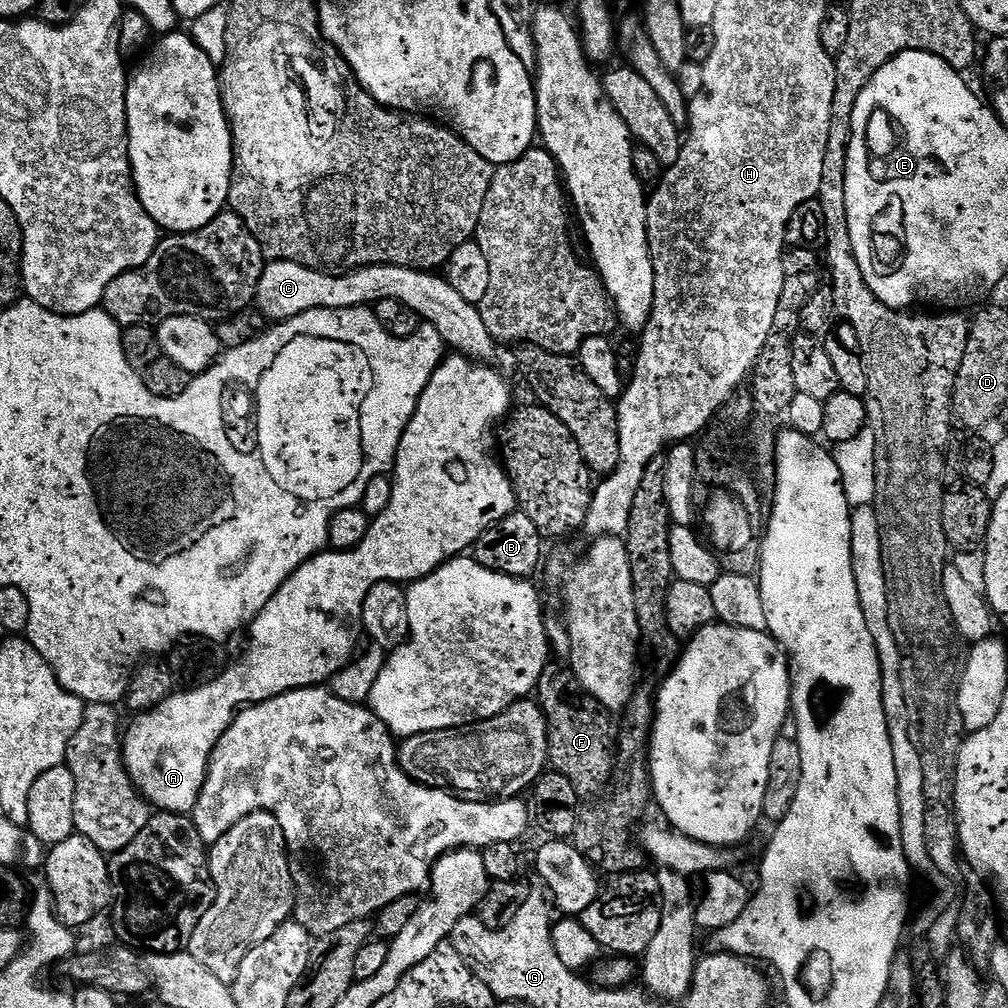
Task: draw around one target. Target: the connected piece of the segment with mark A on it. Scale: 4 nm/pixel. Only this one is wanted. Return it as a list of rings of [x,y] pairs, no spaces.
[[[459,354],[445,355],[437,368],[433,370],[426,390],[422,390],[422,398],[418,402],[418,406],[414,410],[414,414],[402,434],[402,442],[396,451],[394,475],[391,477],[392,493],[390,494],[390,506],[386,506],[386,510],[382,510],[382,514],[373,520],[359,506],[347,508],[346,510],[338,510],[338,514],[334,514],[334,518],[330,518],[328,548],[331,550],[325,550],[319,556],[312,556],[305,564],[298,566],[298,570],[294,570],[294,574],[290,574],[290,578],[286,578],[284,585],[276,591],[274,598],[270,598],[270,602],[266,602],[266,606],[256,615],[255,620],[252,621],[247,629],[247,632],[249,631],[248,649],[244,652],[244,660],[238,661],[237,664],[236,661],[229,663],[224,673],[221,676],[215,676],[209,684],[197,683],[195,686],[192,686],[196,688],[190,689],[189,692],[183,692],[183,690],[173,692],[172,696],[162,701],[158,707],[151,708],[149,712],[139,713],[133,719],[136,721],[129,728],[127,725],[126,731],[122,736],[124,765],[128,767],[128,773],[130,774],[130,778],[136,783],[136,789],[148,801],[149,805],[166,812],[191,813],[193,806],[198,802],[198,794],[204,785],[204,779],[208,773],[208,760],[212,756],[214,746],[222,738],[224,731],[232,725],[232,721],[236,719],[237,712],[247,705],[261,704],[270,698],[281,696],[287,692],[293,692],[299,688],[315,688],[327,685],[331,681],[332,676],[338,674],[338,670],[345,668],[354,659],[358,652],[356,639],[361,639],[362,636],[362,625],[360,622],[362,618],[362,606],[364,605],[366,594],[375,584],[389,580],[395,584],[403,585],[405,582],[421,580],[422,577],[430,575],[440,565],[447,564],[449,560],[455,560],[457,556],[467,553],[487,528],[491,528],[497,520],[505,520],[508,515],[517,511],[516,495],[512,489],[511,482],[508,480],[508,473],[504,471],[494,455],[494,429],[507,417],[510,409],[513,407],[513,404],[511,404],[512,388],[504,381],[502,373],[495,372],[492,366],[489,366],[487,363],[470,360],[466,356]]]

